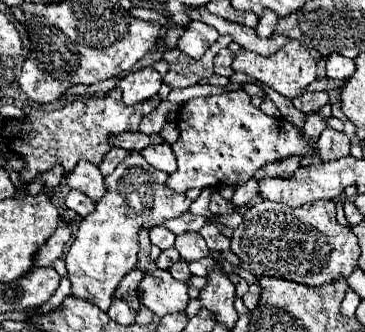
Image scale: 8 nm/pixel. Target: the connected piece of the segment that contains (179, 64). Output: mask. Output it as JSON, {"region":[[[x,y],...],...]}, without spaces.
{"region":[[[224,35],[220,37],[206,53],[202,59],[192,59],[192,57],[186,57],[186,53],[182,53],[180,49],[168,49],[164,53],[164,59],[170,63],[170,71],[168,75],[164,77],[164,81],[172,87],[172,89],[178,89],[178,87],[188,87],[188,85],[194,85],[196,81],[200,79],[206,79],[214,73],[214,57],[218,55],[218,51],[222,47],[228,47],[228,43],[232,41],[230,35]]]}

